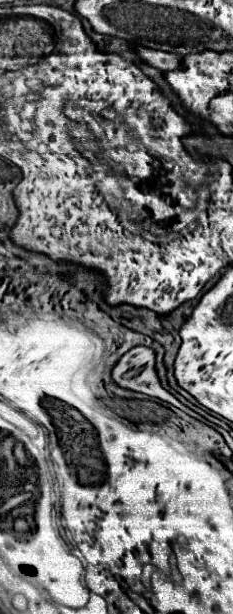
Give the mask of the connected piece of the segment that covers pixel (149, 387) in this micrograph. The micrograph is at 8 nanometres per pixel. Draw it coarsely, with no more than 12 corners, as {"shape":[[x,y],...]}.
{"shape":[[133,347],[115,363],[113,381],[167,405],[181,405],[155,373],[155,353]]}

